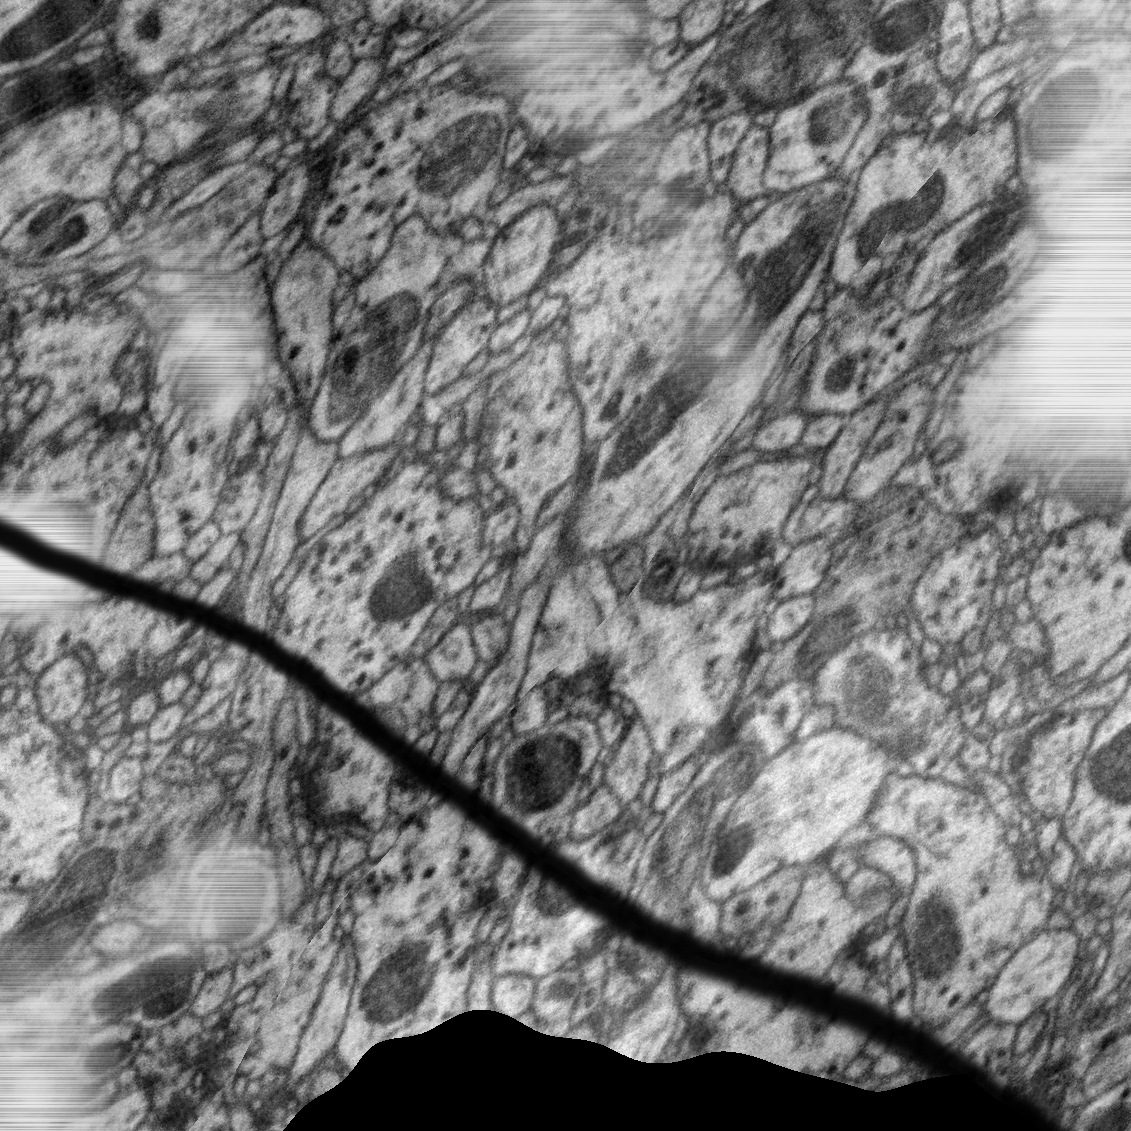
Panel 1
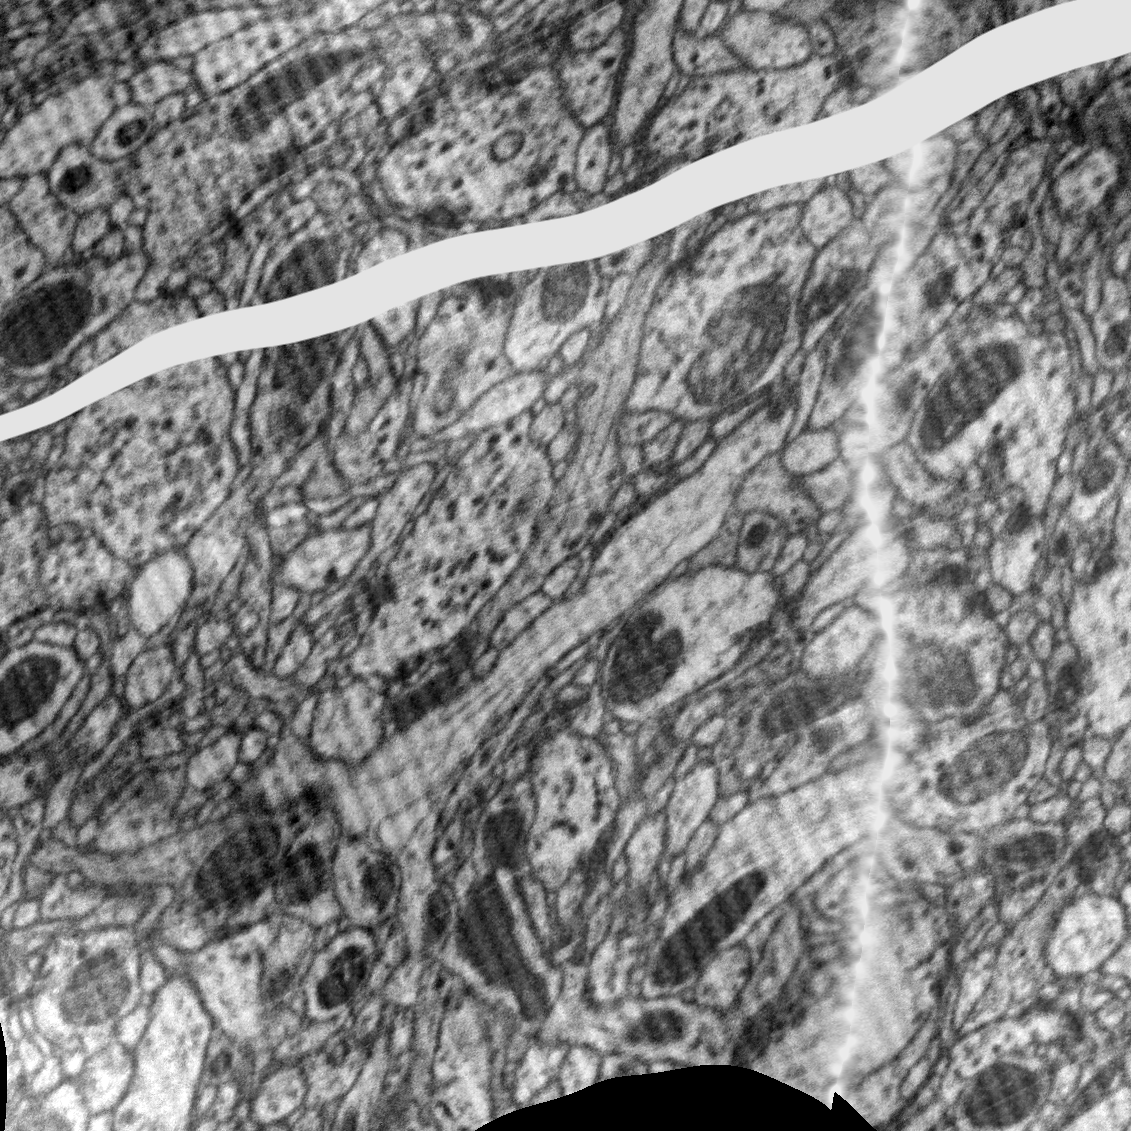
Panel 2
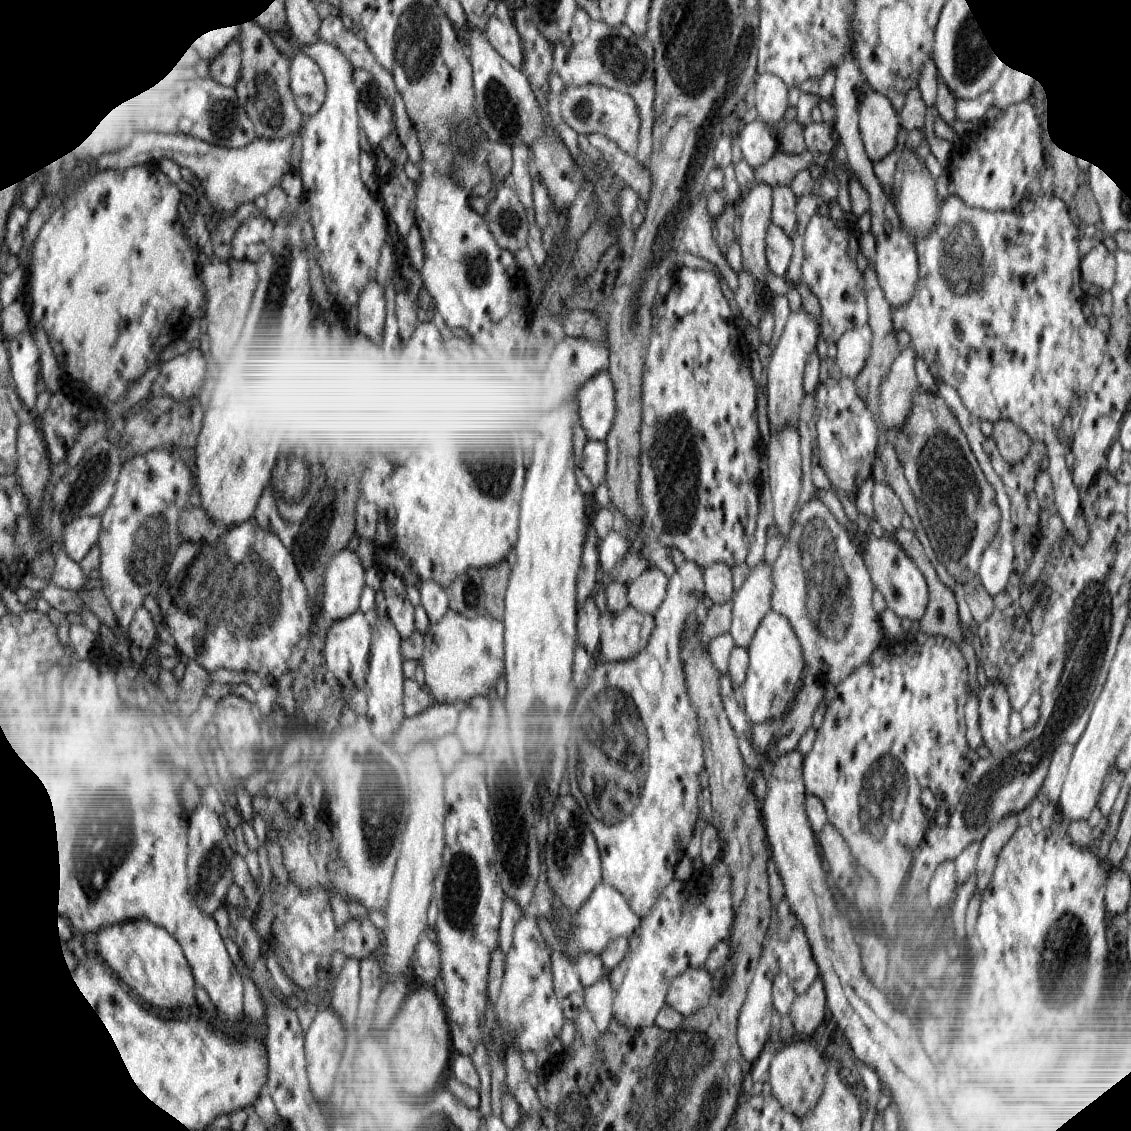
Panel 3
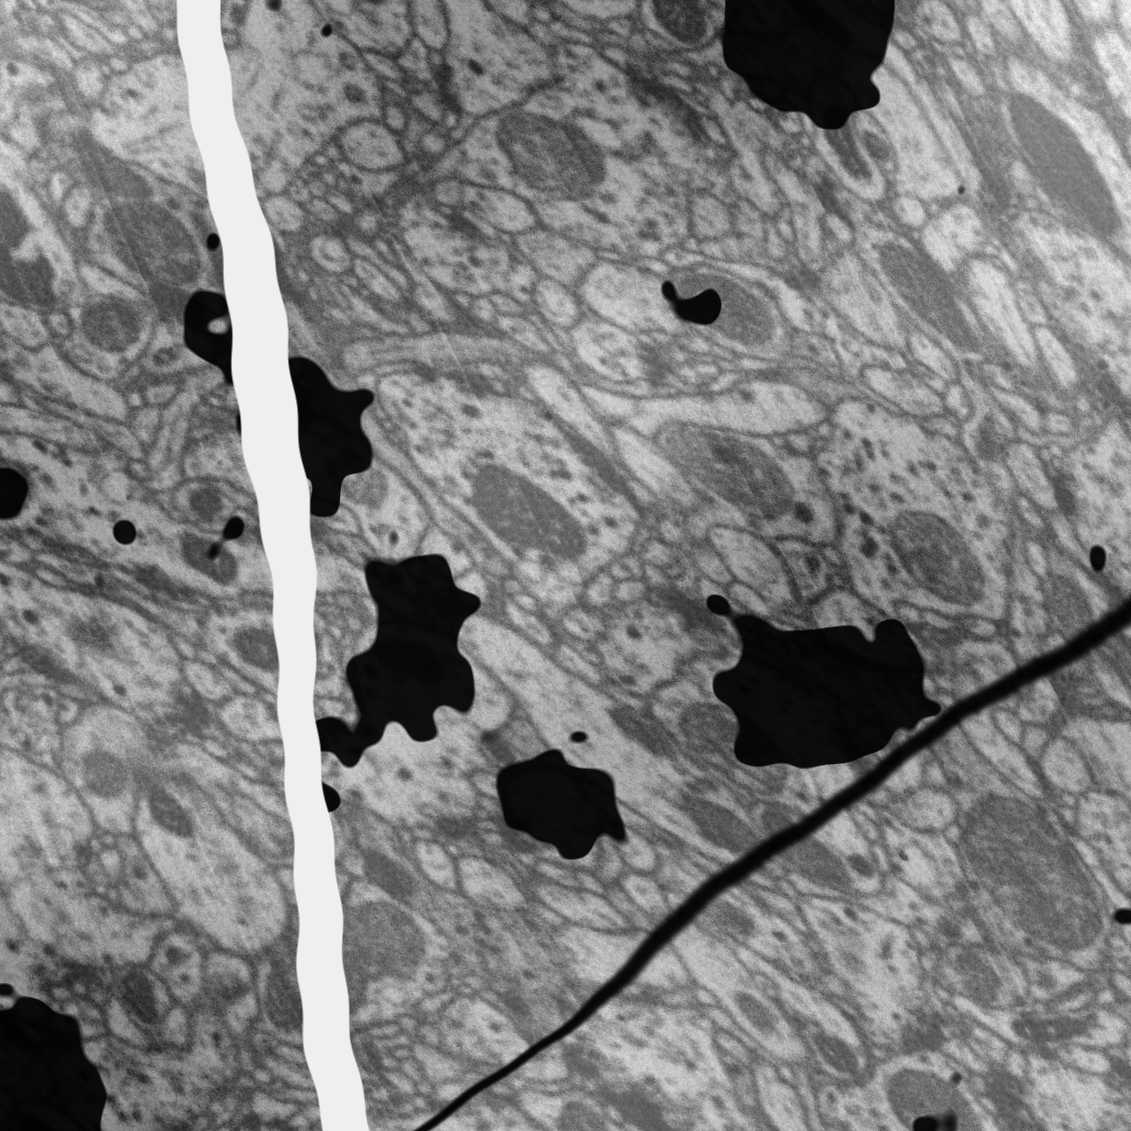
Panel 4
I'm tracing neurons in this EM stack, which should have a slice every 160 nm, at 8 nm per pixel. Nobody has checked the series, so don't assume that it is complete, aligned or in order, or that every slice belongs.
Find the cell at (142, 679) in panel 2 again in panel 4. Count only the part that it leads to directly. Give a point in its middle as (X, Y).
(372, 146)

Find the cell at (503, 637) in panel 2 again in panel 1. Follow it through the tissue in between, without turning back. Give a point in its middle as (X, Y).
(456, 658)

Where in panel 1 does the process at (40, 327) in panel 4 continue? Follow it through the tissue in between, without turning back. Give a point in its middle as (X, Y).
(218, 988)

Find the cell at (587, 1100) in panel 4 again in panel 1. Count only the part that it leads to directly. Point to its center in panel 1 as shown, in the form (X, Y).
(1099, 479)

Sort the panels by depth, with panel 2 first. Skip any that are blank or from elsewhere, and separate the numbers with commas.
2, 3, 4, 1

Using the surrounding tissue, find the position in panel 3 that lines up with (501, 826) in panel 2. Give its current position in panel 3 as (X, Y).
(500, 222)

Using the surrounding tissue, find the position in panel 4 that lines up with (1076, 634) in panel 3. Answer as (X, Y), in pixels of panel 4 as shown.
(915, 298)

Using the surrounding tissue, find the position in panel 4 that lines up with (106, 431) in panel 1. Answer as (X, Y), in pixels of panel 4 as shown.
(675, 210)

